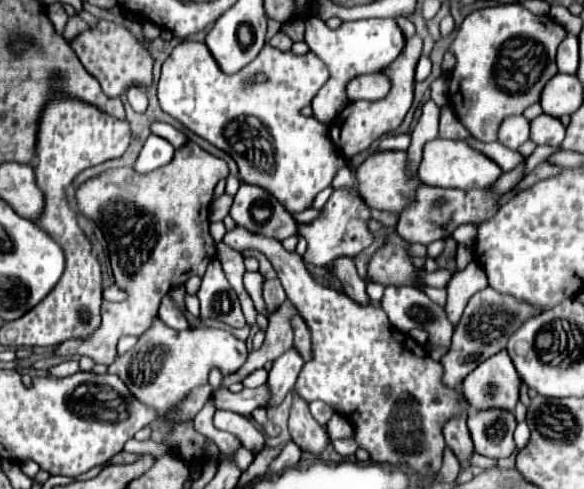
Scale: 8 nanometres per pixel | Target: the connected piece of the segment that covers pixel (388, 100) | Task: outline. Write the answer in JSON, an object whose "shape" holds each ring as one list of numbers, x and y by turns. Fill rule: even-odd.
{"shape":[[415,35,413,39,407,39,401,55,387,67,387,77,393,83,387,97,377,99,377,101,351,101,341,111,341,115,333,121,333,125,329,127,329,135,331,135,331,141,335,143,335,147,343,153,343,157,351,159,353,155,369,149,373,141,381,139,385,133,395,131,401,125,401,121,405,119,405,115,413,103,413,75,415,75,415,65,421,57,421,45,423,45,423,41,419,39,419,35]]}

